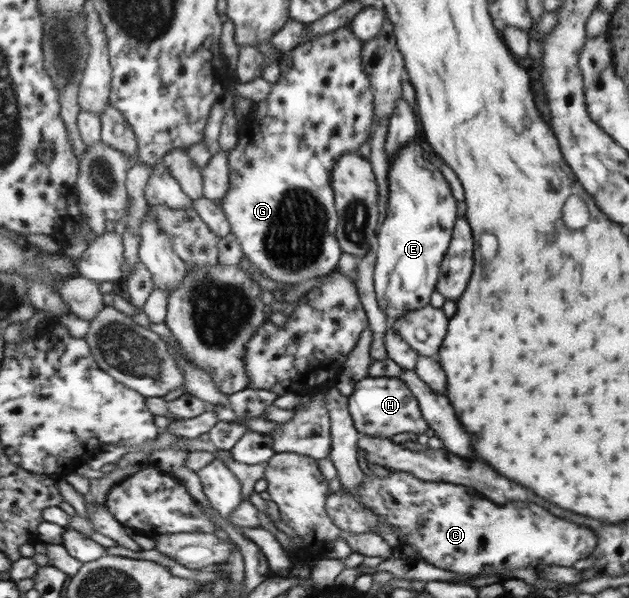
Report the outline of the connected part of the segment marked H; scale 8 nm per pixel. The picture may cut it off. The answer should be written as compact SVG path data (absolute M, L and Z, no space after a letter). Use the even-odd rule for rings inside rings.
M368 377L358 382L356 390L349 396L349 407L356 428L361 434L380 438L392 438L396 434L411 432L412 434L424 434L430 428L428 421L421 411L419 400L411 391L411 388L400 377Z

